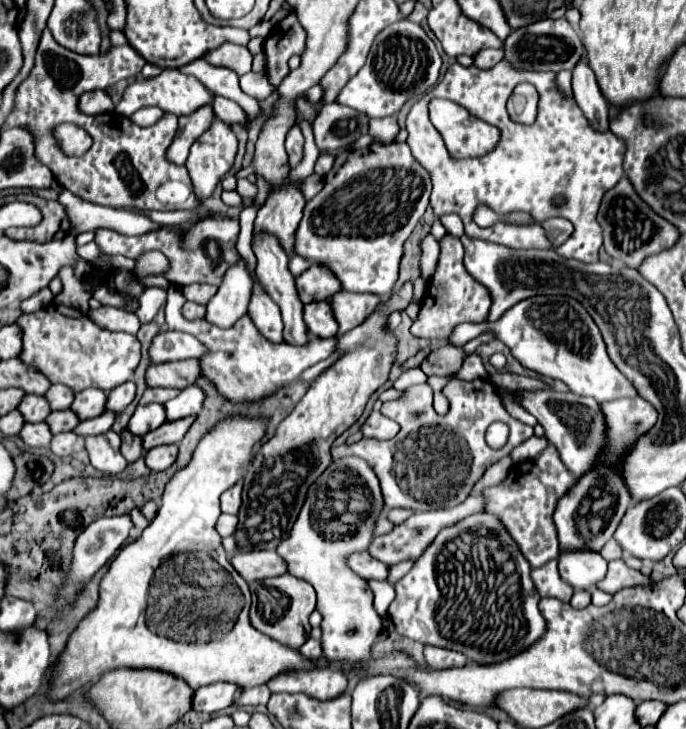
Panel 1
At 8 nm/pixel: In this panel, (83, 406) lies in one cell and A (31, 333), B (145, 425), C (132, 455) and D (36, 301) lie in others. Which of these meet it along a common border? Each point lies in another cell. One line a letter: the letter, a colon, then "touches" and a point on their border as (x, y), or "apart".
A: touches (91, 387)
B: apart
C: apart
D: apart

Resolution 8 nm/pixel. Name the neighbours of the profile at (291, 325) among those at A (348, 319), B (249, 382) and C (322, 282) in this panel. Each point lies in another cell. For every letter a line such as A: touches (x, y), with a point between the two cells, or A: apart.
A: apart
B: touches (298, 345)
C: touches (297, 291)

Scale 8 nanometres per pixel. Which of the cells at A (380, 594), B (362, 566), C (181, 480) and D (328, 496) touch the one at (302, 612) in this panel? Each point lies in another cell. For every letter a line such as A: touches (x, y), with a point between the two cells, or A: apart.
A: apart
B: apart
C: touches (272, 638)
D: touches (308, 583)

